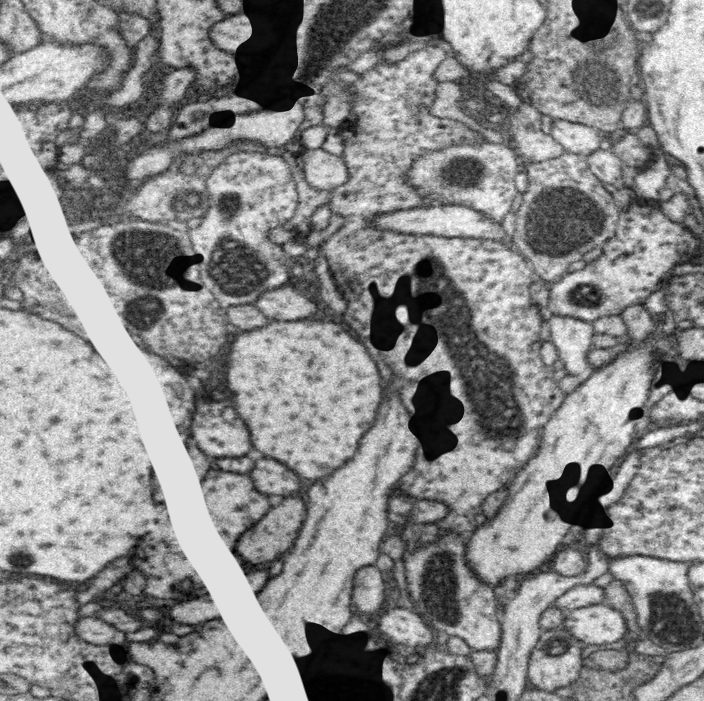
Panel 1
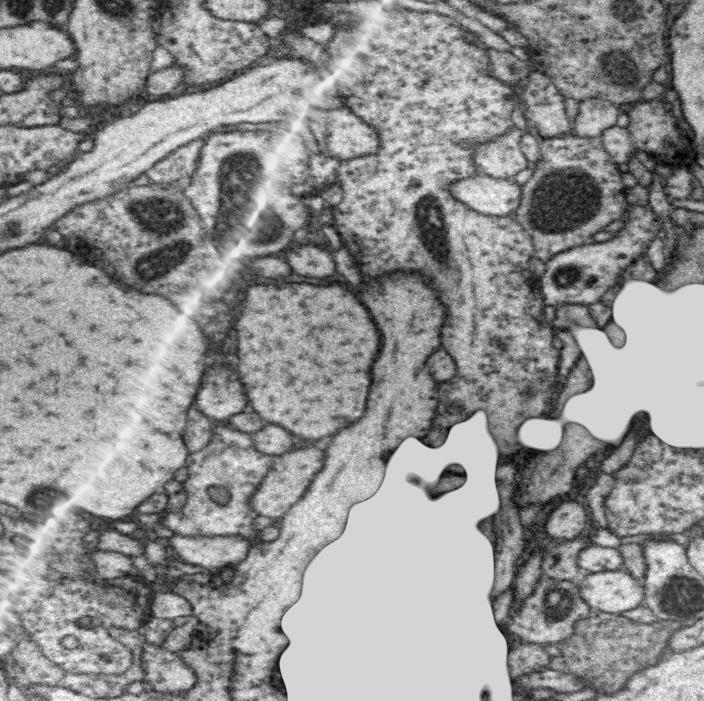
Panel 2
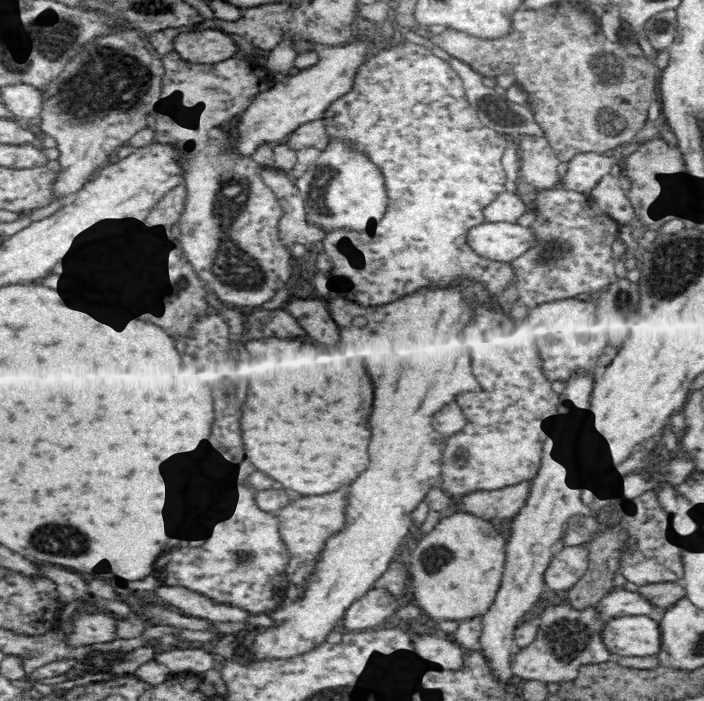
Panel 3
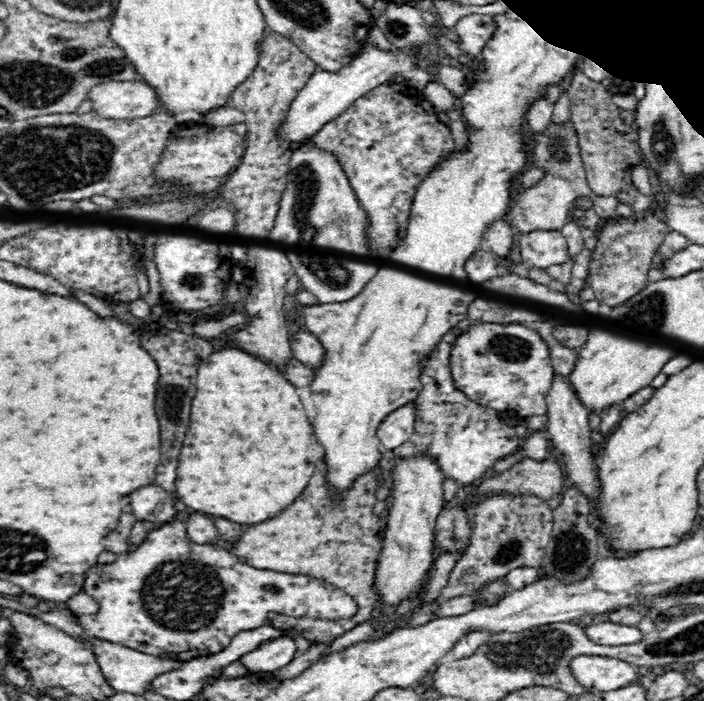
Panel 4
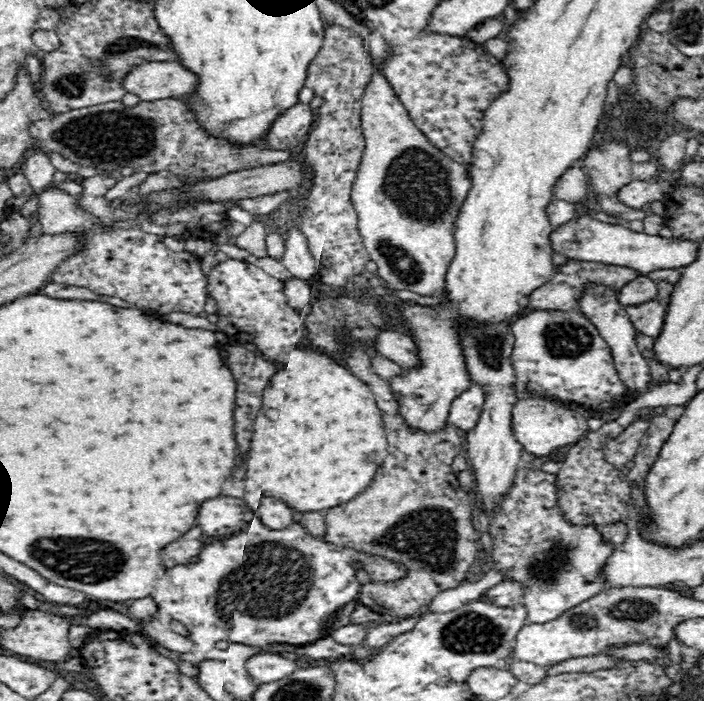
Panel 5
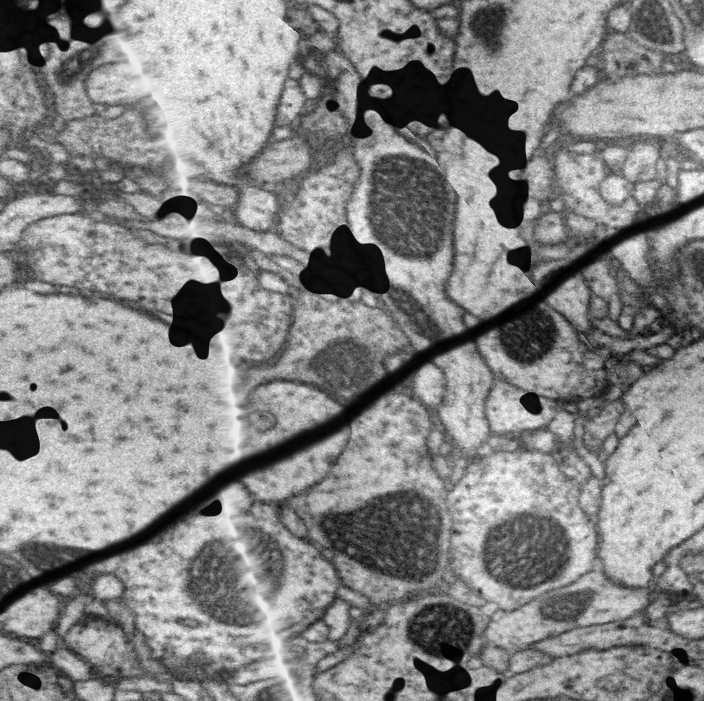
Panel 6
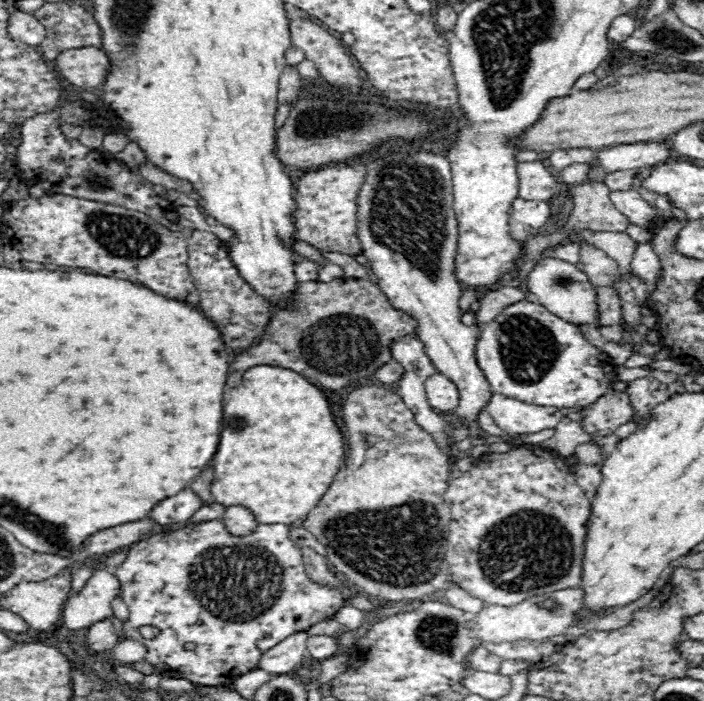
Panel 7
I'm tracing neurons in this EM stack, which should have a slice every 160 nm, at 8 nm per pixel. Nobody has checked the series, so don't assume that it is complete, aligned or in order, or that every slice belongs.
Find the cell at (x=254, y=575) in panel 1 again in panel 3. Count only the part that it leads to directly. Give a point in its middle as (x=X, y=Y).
(x=191, y=603)

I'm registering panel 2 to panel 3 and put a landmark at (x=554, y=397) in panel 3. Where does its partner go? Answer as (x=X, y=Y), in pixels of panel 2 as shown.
(x=552, y=350)

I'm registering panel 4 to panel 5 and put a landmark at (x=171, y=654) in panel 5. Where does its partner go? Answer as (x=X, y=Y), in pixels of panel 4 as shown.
(x=92, y=649)

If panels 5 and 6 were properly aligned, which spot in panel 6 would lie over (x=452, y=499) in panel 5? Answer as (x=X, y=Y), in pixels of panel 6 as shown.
(x=421, y=487)

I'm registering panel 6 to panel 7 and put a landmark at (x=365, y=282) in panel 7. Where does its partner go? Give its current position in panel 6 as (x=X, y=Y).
(x=380, y=300)

